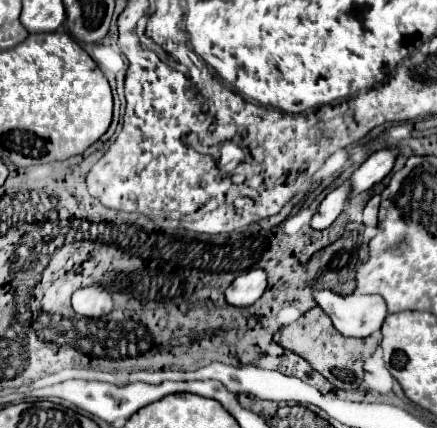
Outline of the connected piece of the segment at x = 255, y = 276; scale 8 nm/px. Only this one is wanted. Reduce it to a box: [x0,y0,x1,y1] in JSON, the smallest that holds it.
[226,270,266,308]

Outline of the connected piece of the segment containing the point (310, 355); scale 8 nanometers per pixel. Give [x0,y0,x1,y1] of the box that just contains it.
[274,306,376,390]

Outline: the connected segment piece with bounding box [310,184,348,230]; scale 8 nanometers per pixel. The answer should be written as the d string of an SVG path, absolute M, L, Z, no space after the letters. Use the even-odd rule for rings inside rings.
M342 184L340 188L332 190L332 192L322 200L320 208L316 210L316 214L314 214L312 220L310 220L310 228L312 228L312 230L324 230L324 228L328 228L328 226L338 218L338 214L344 210L346 200L348 200L348 186Z

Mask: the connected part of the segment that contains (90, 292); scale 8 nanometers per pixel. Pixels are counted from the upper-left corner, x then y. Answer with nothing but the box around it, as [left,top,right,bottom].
[72,286,112,318]

